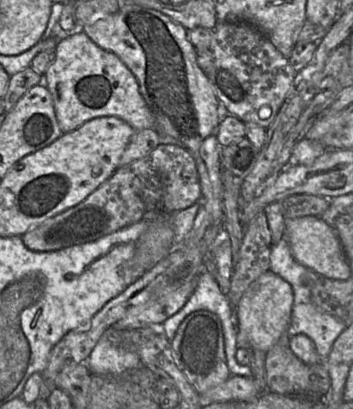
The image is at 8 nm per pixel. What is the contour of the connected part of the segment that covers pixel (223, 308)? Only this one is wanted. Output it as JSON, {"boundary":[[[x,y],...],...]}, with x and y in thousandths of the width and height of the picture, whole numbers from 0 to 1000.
{"boundary":[[[578,648],[555,675],[555,704],[516,756],[465,785],[462,817],[487,831],[513,787],[544,763],[589,758],[609,765],[626,782],[635,814],[640,883],[660,919],[717,919],[703,892],[680,890],[669,878],[674,831],[669,802],[657,790],[660,753],[629,714],[612,680],[584,663]]]}

